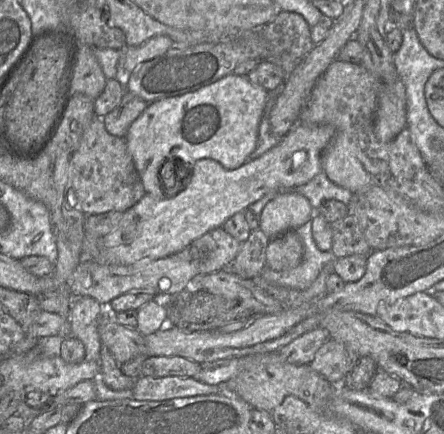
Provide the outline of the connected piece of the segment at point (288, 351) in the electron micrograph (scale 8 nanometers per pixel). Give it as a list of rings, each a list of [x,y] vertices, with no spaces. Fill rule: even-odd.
[[[314,328],[292,340],[277,350],[277,353],[288,363],[295,365],[308,364],[316,351],[329,339],[324,328]]]

